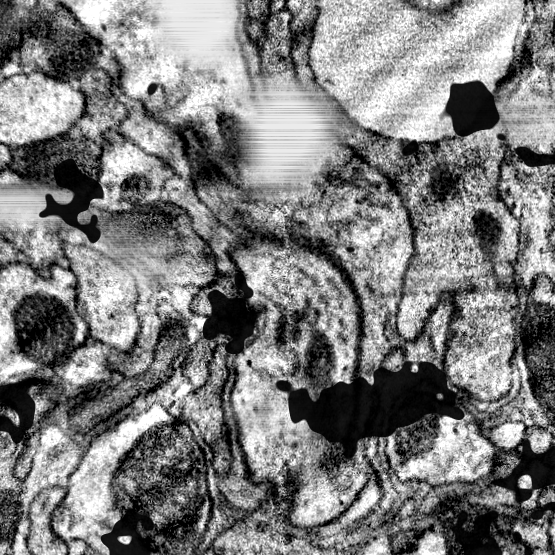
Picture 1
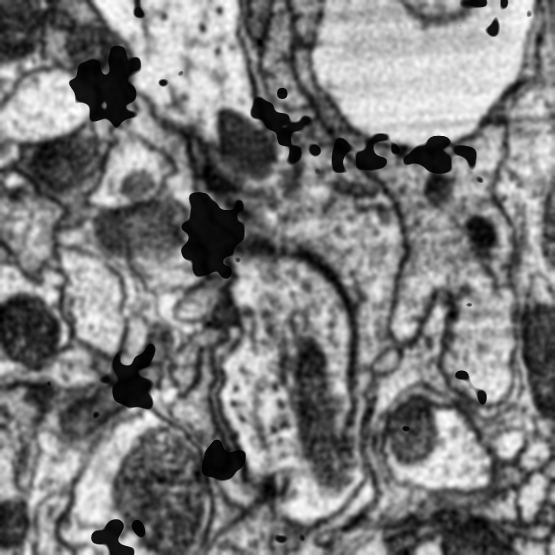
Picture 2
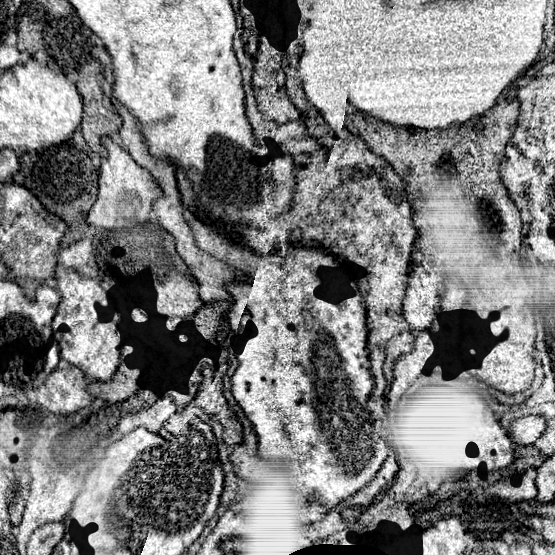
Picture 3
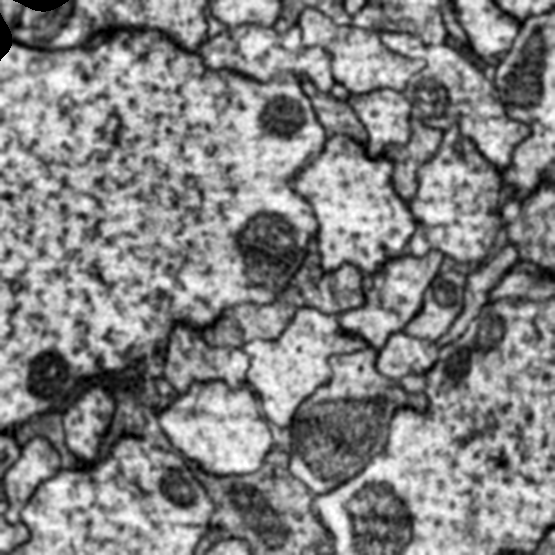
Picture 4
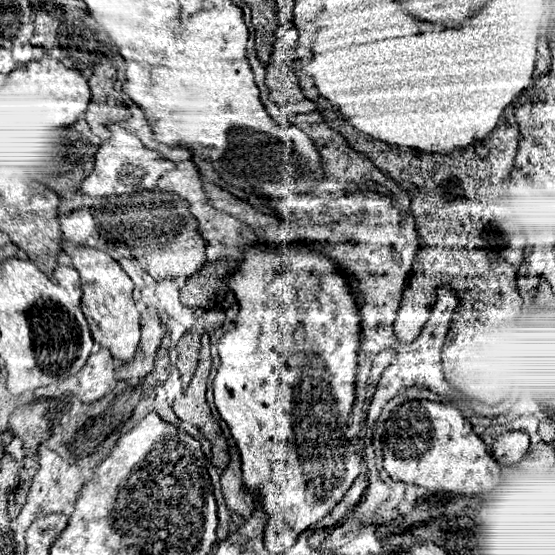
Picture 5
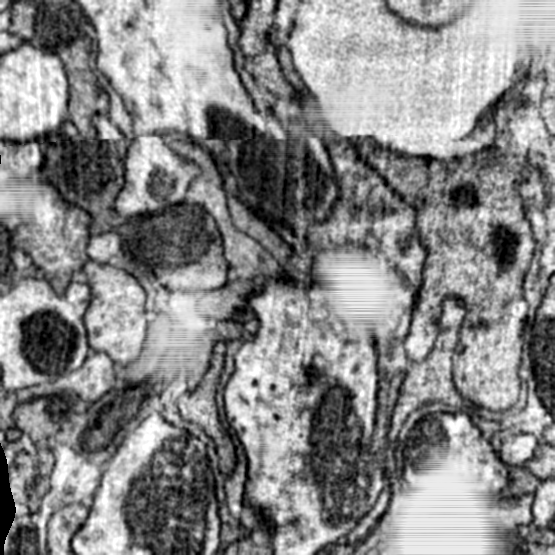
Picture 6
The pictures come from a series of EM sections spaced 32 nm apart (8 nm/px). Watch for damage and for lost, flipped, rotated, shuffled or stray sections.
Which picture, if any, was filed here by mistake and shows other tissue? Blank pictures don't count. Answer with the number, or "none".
4

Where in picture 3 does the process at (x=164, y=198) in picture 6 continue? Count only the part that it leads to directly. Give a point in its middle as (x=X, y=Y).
(x=124, y=191)

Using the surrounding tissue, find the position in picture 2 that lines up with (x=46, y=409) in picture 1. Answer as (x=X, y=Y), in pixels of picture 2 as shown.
(x=38, y=412)

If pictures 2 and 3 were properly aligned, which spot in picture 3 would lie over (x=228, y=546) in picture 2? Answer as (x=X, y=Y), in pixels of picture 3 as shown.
(x=240, y=514)

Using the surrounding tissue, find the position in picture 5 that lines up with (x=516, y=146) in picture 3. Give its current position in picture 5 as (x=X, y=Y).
(x=522, y=171)

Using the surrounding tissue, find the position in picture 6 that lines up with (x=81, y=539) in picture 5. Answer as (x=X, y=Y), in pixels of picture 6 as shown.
(x=99, y=530)

